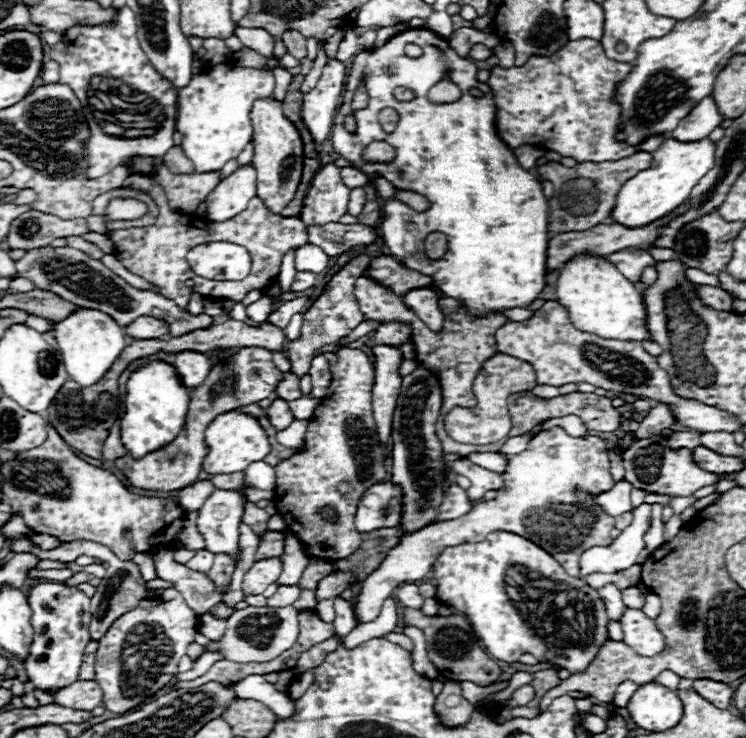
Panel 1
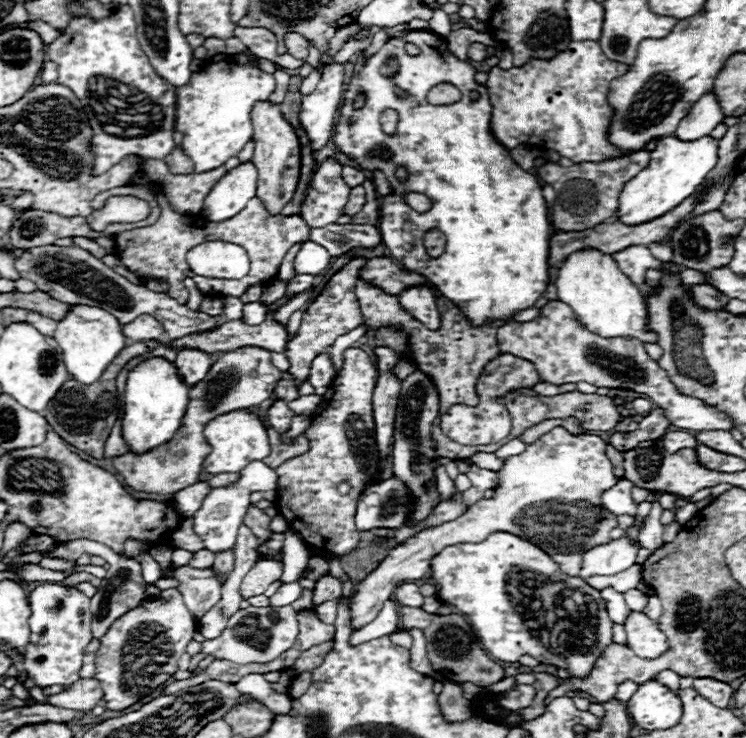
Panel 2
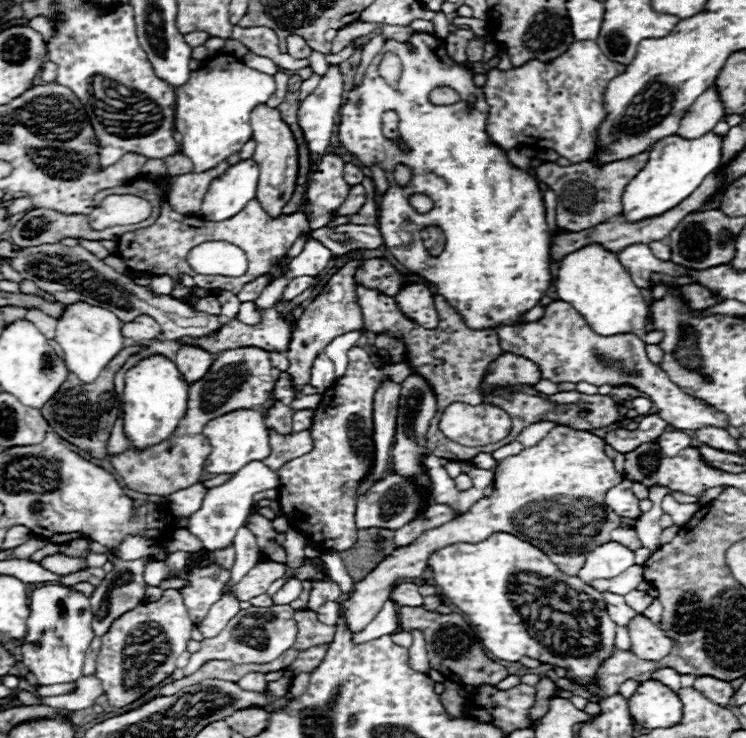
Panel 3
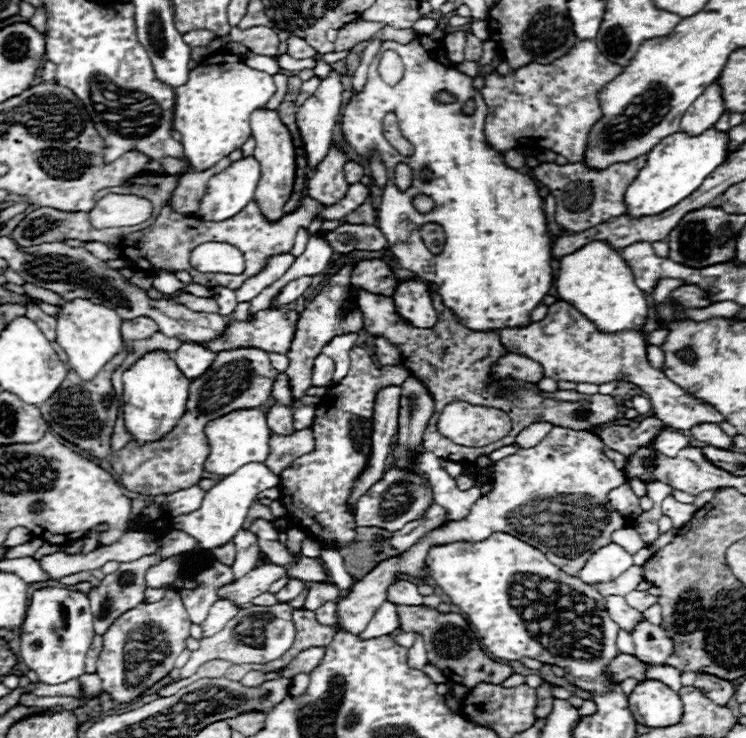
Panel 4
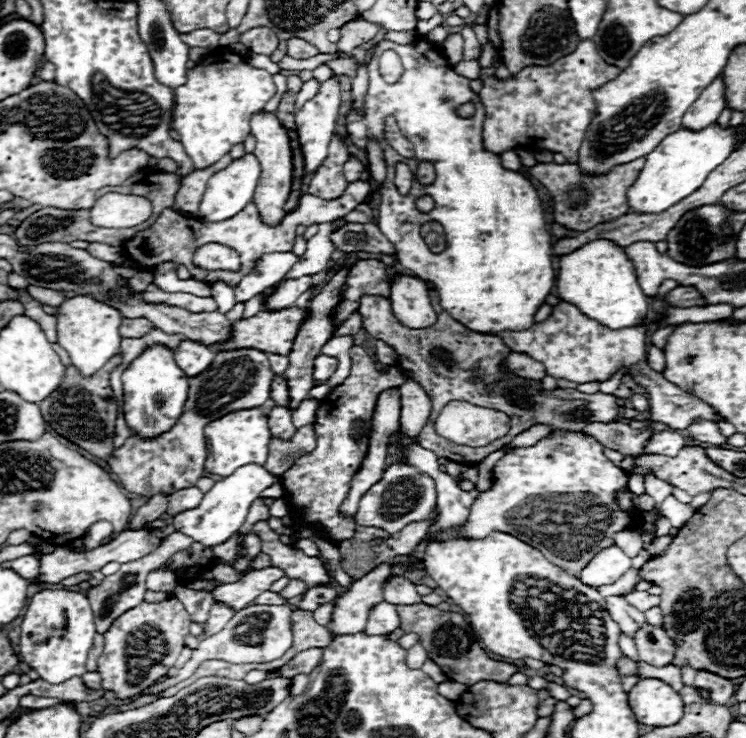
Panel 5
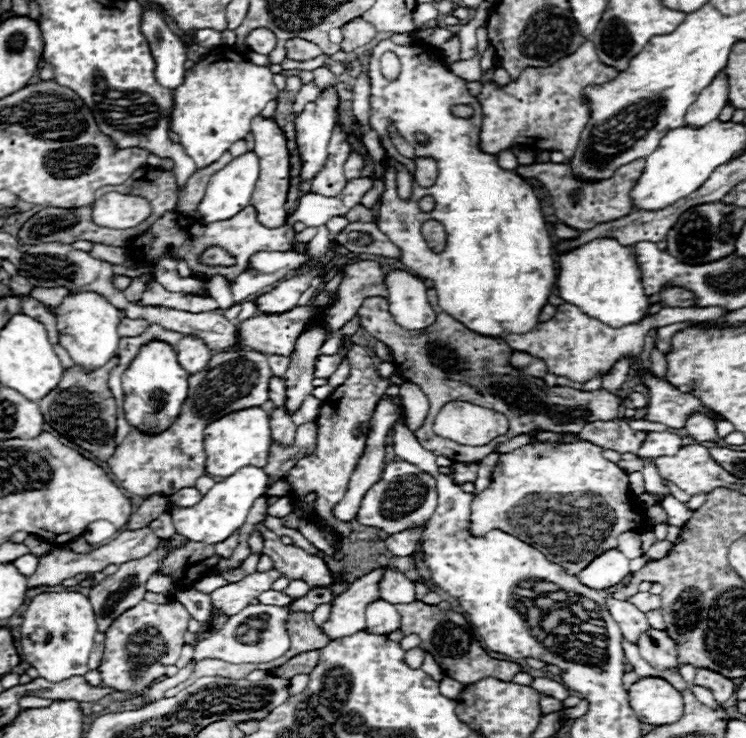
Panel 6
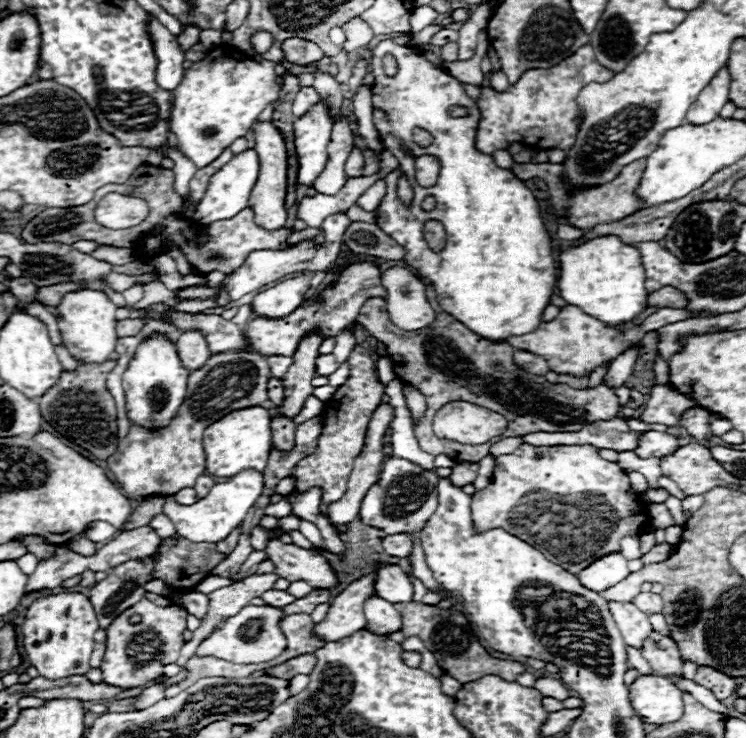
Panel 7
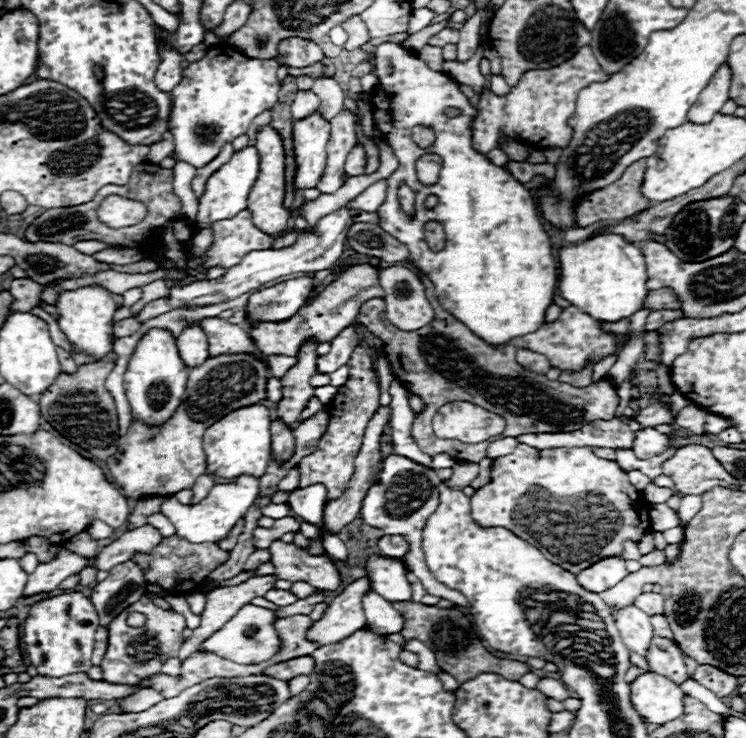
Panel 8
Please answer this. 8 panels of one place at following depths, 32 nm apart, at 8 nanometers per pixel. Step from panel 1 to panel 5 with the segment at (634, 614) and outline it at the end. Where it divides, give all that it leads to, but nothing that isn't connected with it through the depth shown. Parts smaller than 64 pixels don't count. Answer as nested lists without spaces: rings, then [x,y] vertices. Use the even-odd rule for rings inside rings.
[[[644,624],[636,632],[634,642],[638,648],[640,660],[644,660],[652,666],[668,666],[676,652],[676,646],[674,646],[672,638],[668,638],[666,630],[652,626],[652,624]]]

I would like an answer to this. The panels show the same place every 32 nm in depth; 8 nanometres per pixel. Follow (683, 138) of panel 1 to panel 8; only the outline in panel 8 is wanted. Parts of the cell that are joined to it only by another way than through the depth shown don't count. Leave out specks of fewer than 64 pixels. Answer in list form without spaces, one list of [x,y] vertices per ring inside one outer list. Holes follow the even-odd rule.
[[[720,66],[716,70],[716,78],[708,82],[708,86],[700,92],[700,98],[694,102],[694,106],[688,110],[686,120],[694,124],[706,124],[714,118],[716,112],[728,102],[728,90],[730,90],[730,70],[728,66]]]

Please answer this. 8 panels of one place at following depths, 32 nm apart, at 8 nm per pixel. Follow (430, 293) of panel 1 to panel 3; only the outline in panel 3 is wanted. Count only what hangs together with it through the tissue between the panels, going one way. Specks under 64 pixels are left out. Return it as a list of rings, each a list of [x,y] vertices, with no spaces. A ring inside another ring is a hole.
[[[426,284],[404,286],[404,290],[400,290],[400,294],[396,294],[396,302],[398,302],[400,310],[414,322],[418,322],[426,328],[438,326],[440,318],[434,308],[434,296]]]

